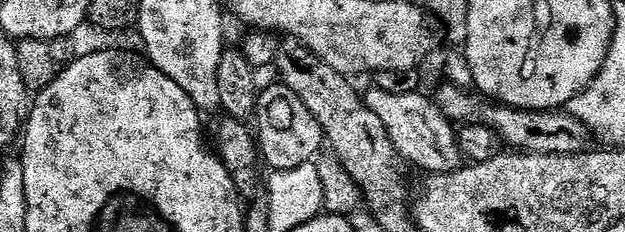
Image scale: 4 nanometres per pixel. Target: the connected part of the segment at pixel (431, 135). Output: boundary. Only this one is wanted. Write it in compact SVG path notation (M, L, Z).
M369 91L364 92L363 98L379 121L383 121L402 160L409 162L410 159L415 166L422 167L425 173L434 175L446 175L448 172L445 167L461 170L463 163L457 159L461 145L453 147L453 141L459 137L458 132L449 135L451 127L445 127L445 122L450 119L448 116L441 119L444 112L437 115L437 104L430 96L428 99L425 95L400 95L397 91Z

